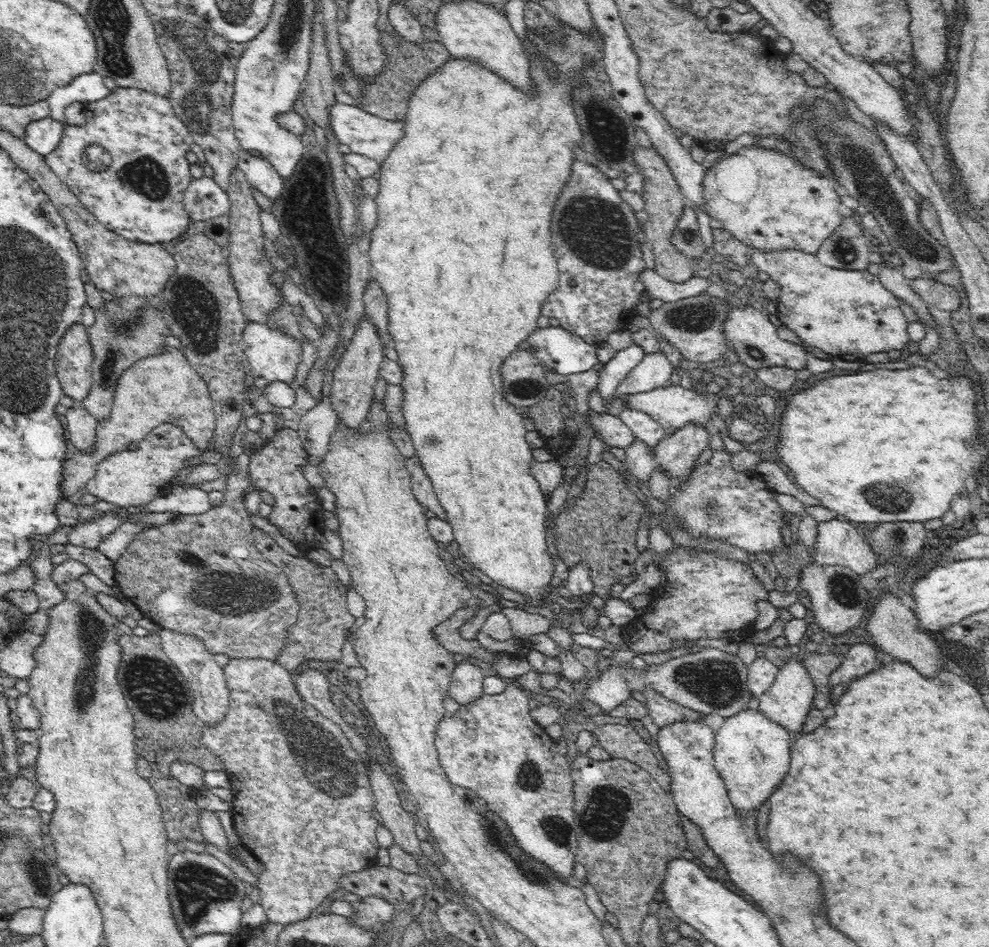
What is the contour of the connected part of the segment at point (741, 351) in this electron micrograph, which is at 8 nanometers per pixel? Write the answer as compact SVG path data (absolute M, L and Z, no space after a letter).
M755 299L741 305L734 305L730 301L730 312L722 325L731 350L746 366L754 368L754 371L768 366L787 366L792 370L807 367L806 347L780 339L776 331L777 326L770 321L769 315L760 309L760 304Z

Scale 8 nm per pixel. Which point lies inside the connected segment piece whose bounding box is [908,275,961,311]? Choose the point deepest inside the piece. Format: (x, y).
(946, 297)

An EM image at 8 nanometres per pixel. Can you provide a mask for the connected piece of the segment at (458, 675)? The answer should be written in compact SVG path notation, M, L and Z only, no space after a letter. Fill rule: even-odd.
M463 660L456 663L451 674L449 695L460 705L480 698L484 694L484 677L486 677L486 673L473 662Z

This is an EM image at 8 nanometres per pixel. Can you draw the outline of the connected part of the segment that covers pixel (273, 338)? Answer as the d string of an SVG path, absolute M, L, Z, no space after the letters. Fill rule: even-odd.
M248 322L239 346L254 376L254 384L264 390L271 382L291 384L297 375L297 368L302 362L302 342L281 330L270 328L267 323Z

